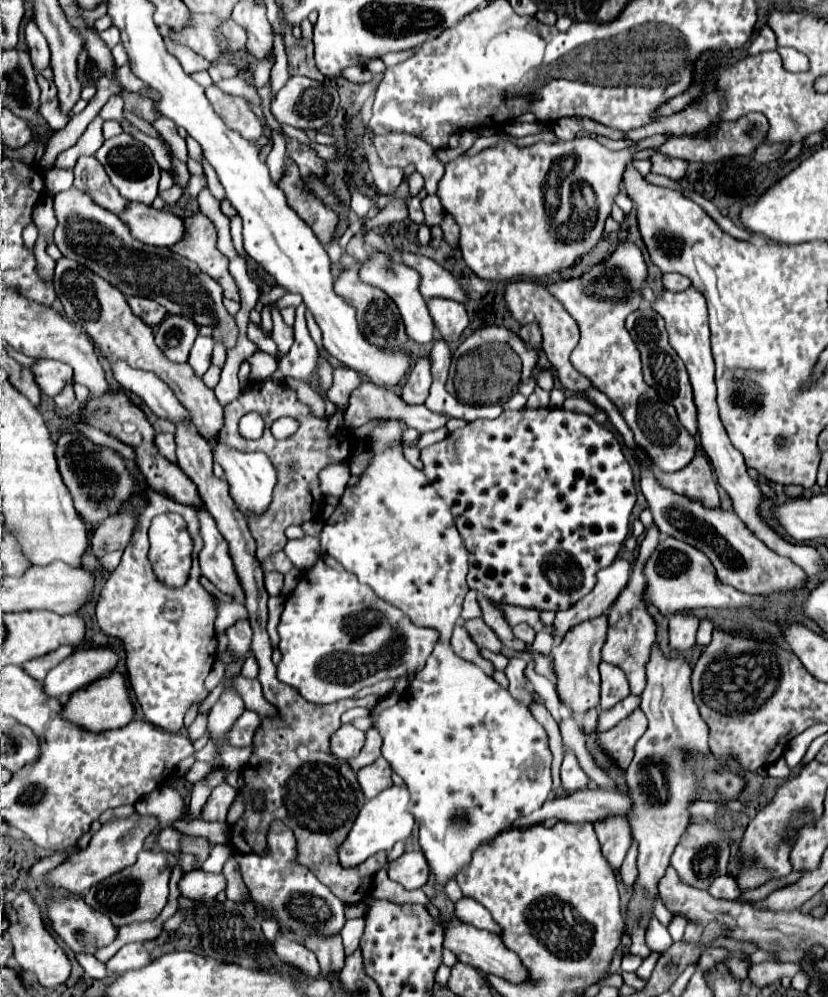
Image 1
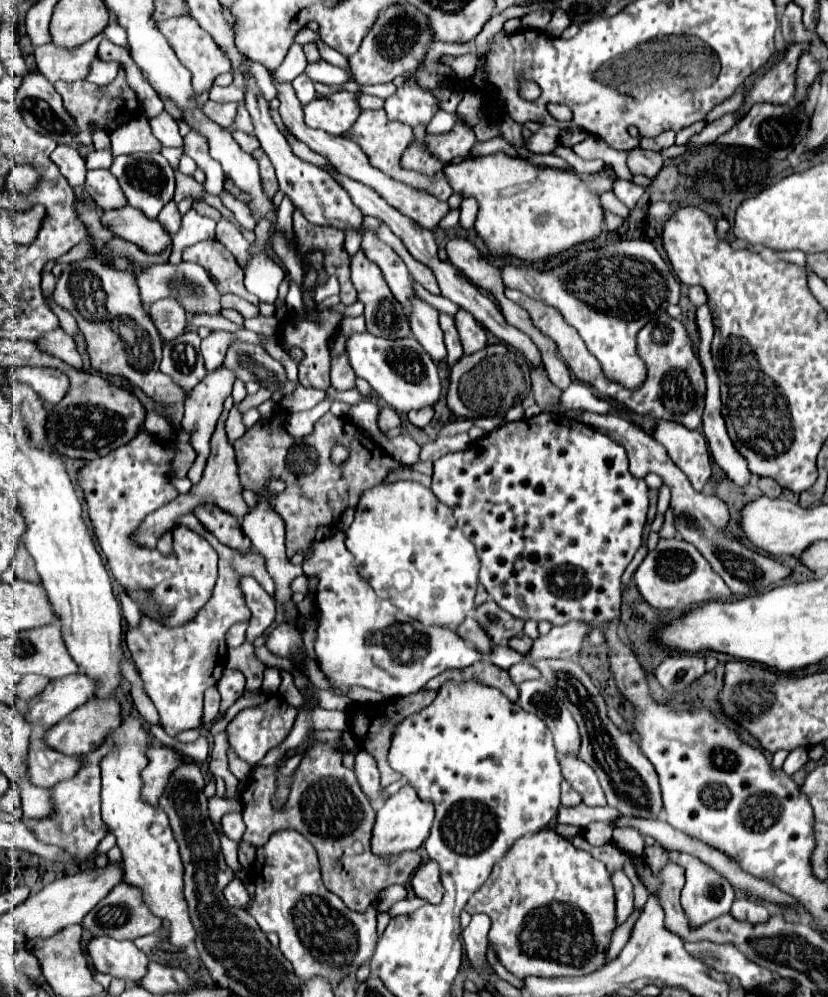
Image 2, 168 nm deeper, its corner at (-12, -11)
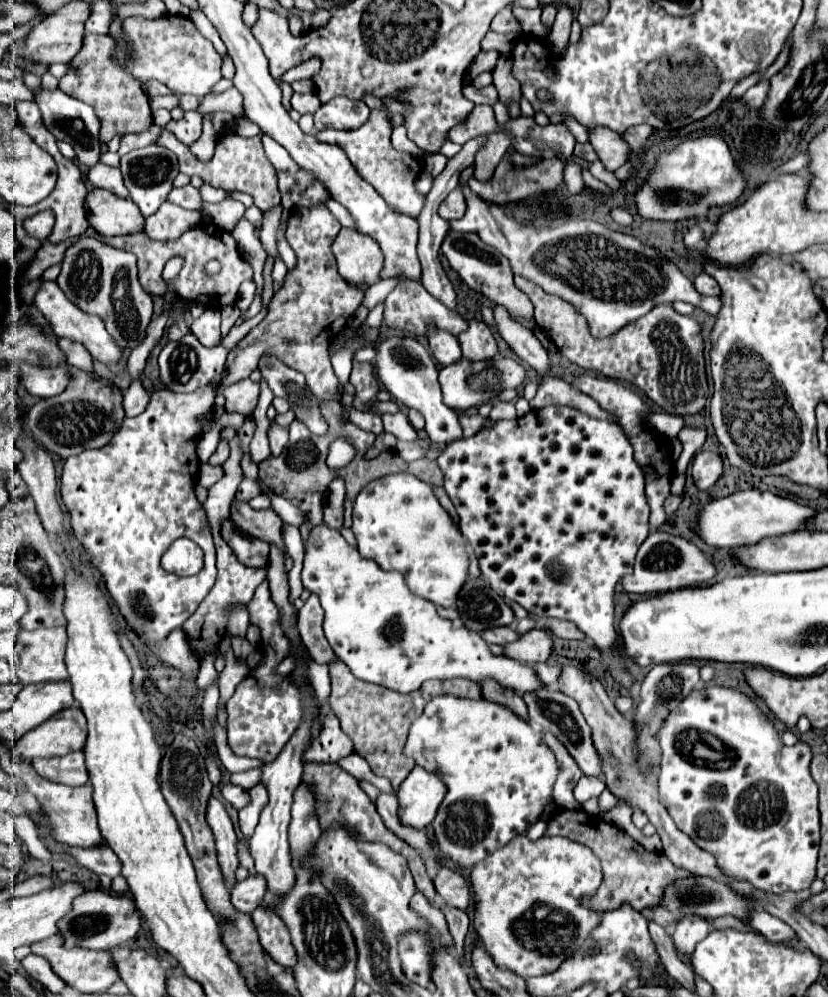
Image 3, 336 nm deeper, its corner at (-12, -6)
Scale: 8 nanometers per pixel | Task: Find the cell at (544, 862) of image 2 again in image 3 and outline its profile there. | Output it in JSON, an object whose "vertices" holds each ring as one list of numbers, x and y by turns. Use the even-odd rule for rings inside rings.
{"vertices":[[519,835,489,855,489,859,477,863,471,871,469,881,475,911,473,925,479,941,483,943,485,951,489,951,497,967,505,967,505,971,513,971,523,979,555,971,555,967,559,967,569,957,569,951,585,943,601,919,599,911,583,905,583,899,593,897,603,881,601,861,589,847,567,837,541,837,537,841,531,841,527,835]]}

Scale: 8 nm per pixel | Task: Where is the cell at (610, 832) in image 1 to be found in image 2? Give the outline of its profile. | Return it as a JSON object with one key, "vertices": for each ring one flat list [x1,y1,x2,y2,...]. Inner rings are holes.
{"vertices":[[615,872,611,880,615,886,615,920,621,926,633,914,633,884,625,872]]}

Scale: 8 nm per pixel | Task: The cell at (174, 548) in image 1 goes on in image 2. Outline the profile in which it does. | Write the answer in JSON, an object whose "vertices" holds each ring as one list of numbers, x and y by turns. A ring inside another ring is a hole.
{"vertices":[[139,430,133,440,129,440,127,444,119,446,117,450,109,452,103,458,87,462,77,474,79,486,81,486,81,490,85,494,85,502,87,502,87,516,91,520,93,532,97,536,99,548,107,556,113,578,117,580,119,586,123,586,123,590,135,602,149,600,151,608,157,612,157,620,161,624,165,624,167,628,183,626,183,624,191,622,193,616,197,616,197,612,211,598,211,592,213,592,213,586,217,580,217,552,203,536,199,536,197,532,193,532,185,526,179,526,173,530,175,550,171,556,163,556,159,550,145,548,133,540,135,530,139,528,139,524,145,520,147,514,155,512,157,508,169,504,171,500,175,500,179,496,177,488,169,482,171,462,173,462,173,442,163,442,147,430]]}

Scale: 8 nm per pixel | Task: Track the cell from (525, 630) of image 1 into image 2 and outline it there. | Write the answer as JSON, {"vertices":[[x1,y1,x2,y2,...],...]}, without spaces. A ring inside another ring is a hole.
{"vertices":[[515,636,515,638,511,638,511,640,509,640,509,646,511,646,513,650,517,650,519,654,529,652,531,644,533,644,533,640,531,640,529,636]]}

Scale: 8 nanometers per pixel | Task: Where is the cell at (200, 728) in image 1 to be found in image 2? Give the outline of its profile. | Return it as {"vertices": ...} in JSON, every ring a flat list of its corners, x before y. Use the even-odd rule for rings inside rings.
{"vertices":[[227,668,221,676,221,680,217,682,217,688,221,692,221,714,225,714,225,710,243,694,245,676,239,670]]}

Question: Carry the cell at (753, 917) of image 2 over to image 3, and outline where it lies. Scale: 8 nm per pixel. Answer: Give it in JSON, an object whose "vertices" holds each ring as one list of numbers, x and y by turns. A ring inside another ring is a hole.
{"vertices":[[761,909,753,911,753,919,749,921,749,925,755,927,761,935,765,935,771,941,787,941,787,939,797,937,795,931,787,923,783,923,781,919,773,917,773,915,769,915,767,911,761,911]]}

